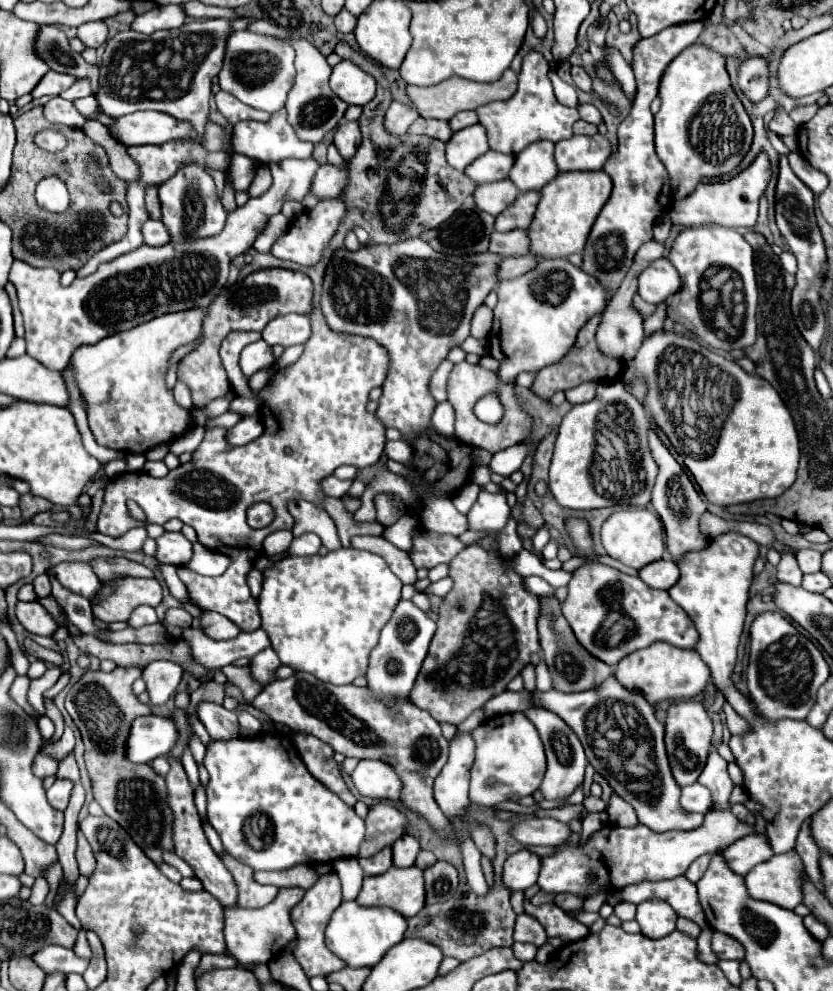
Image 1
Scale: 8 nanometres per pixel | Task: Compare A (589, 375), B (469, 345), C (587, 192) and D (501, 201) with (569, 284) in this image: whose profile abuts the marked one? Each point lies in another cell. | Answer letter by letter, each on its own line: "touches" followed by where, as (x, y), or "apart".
A: touches (574, 344)
B: touches (487, 345)
C: touches (554, 257)
D: apart

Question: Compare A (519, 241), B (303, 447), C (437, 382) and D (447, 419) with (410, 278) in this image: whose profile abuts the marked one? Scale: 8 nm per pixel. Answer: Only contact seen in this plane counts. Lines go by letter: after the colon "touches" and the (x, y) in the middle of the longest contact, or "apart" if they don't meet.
A: touches (495, 252)
B: touches (361, 336)
C: touches (429, 383)
D: touches (434, 429)

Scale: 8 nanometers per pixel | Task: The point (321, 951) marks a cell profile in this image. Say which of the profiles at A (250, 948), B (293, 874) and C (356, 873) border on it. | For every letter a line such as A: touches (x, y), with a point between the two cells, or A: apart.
A: touches (290, 916)
B: touches (312, 884)
C: touches (340, 884)

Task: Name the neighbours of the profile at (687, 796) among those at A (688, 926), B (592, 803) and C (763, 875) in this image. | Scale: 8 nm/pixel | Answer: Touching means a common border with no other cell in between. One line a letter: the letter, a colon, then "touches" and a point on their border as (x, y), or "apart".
A: apart
B: apart
C: apart

